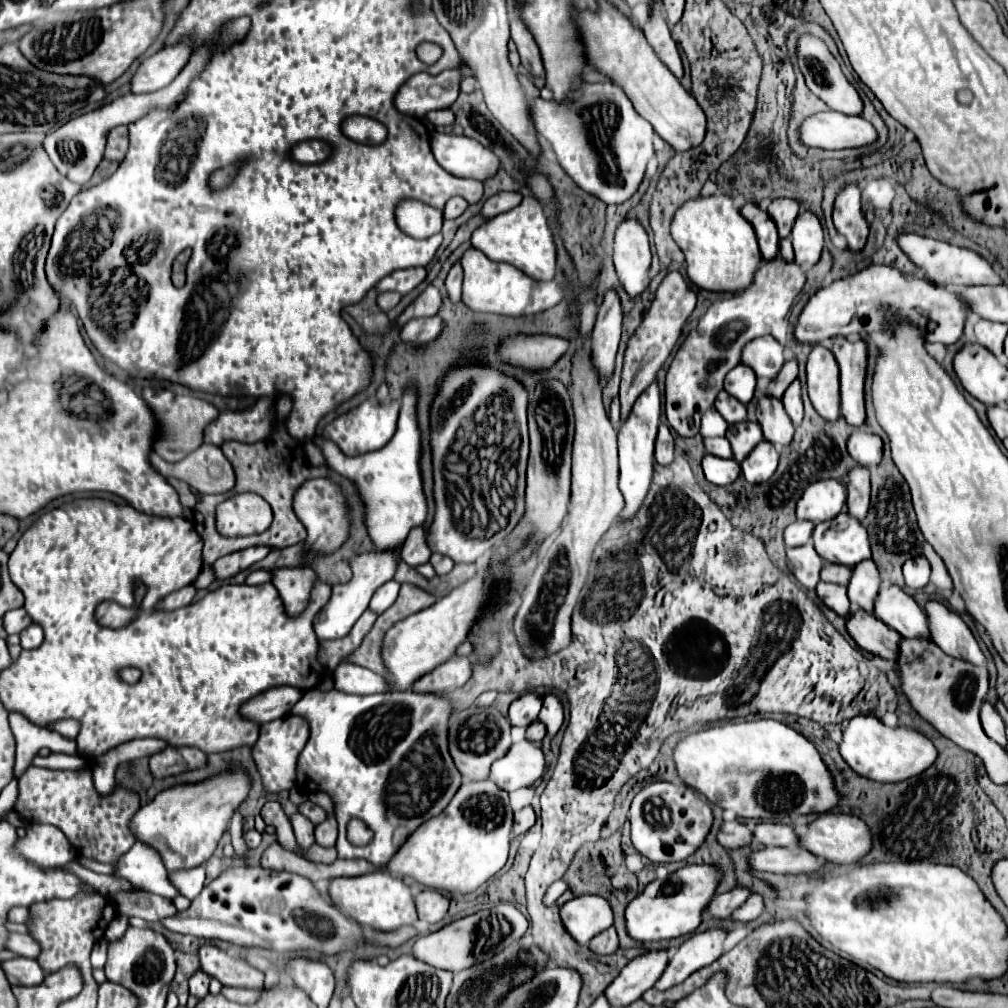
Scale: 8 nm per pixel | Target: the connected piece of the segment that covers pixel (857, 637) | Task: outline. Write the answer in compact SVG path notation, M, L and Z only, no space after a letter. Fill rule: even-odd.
M863 610L853 612L847 620L847 632L857 642L857 646L867 650L869 654L897 662L901 634L879 622L873 614L867 614Z

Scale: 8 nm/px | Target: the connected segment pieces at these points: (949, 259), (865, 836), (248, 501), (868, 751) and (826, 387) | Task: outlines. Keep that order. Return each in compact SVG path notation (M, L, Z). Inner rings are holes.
M915 234L899 236L899 246L923 270L925 278L929 278L935 284L943 284L943 286L953 284L957 288L967 288L967 286L977 286L977 284L991 284L991 286L1003 284L1003 278L993 270L993 266L973 250L959 248L959 246L939 242L939 240L931 240L931 238L921 238Z
M825 812L807 824L807 830L799 834L799 838L801 838L801 846L811 854L843 866L855 864L859 858L863 858L871 850L871 834L867 830L867 824L861 818L855 818L851 814Z
M235 494L225 504L225 514L235 514L241 520L241 536L265 532L273 522L271 506L257 494Z
M855 716L849 720L843 730L843 742L839 744L839 752L843 760L863 778L871 778L875 782L901 782L915 774L927 770L935 758L937 750L929 738L911 730L911 728L887 728L875 716Z
M819 344L807 358L807 390L817 414L835 422L839 418L839 368L831 350Z

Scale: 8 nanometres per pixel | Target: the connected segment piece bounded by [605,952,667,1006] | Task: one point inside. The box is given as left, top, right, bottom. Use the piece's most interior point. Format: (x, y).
(639, 975)

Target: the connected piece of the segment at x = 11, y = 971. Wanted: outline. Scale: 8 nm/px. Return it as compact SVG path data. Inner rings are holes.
M31 958L7 960L7 962L3 962L3 970L7 974L7 980L11 984L19 984L19 986L35 986L35 984L43 982L43 978L45 978L37 960L31 960Z

